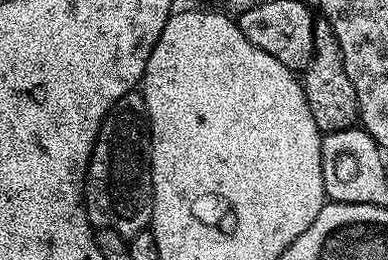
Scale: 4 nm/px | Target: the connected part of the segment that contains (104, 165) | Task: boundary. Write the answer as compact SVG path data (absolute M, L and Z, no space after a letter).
M133 90L118 98L114 106L104 115L100 133L88 163L88 174L84 177L84 209L93 229L118 230L118 234L132 237L145 231L152 222L152 138L148 127L148 111L143 95Z

